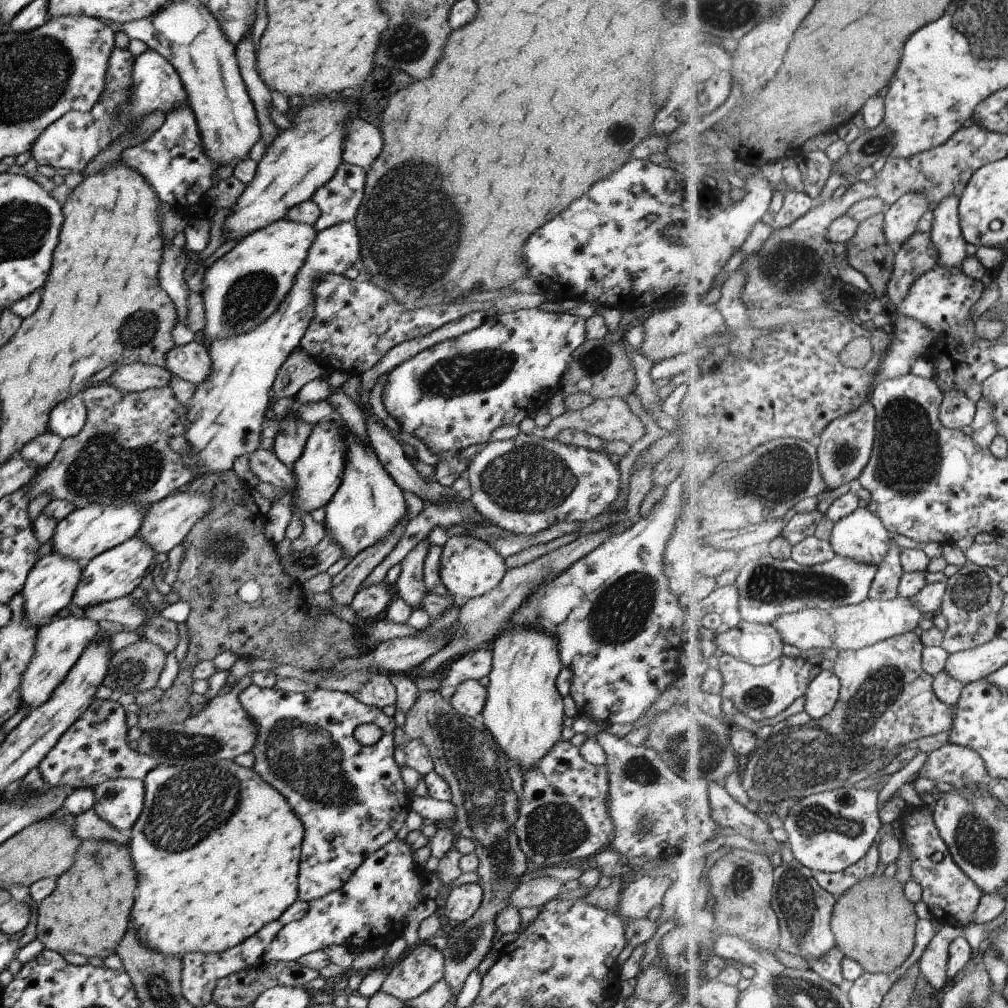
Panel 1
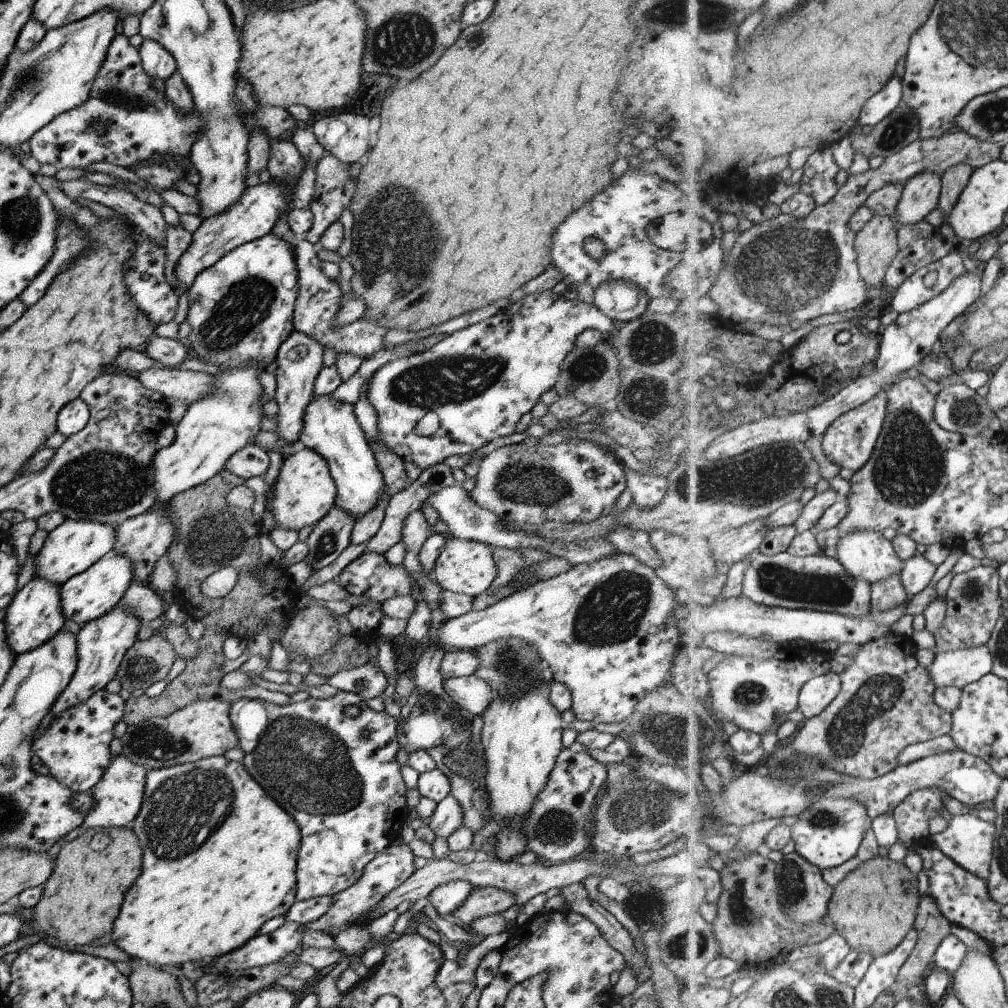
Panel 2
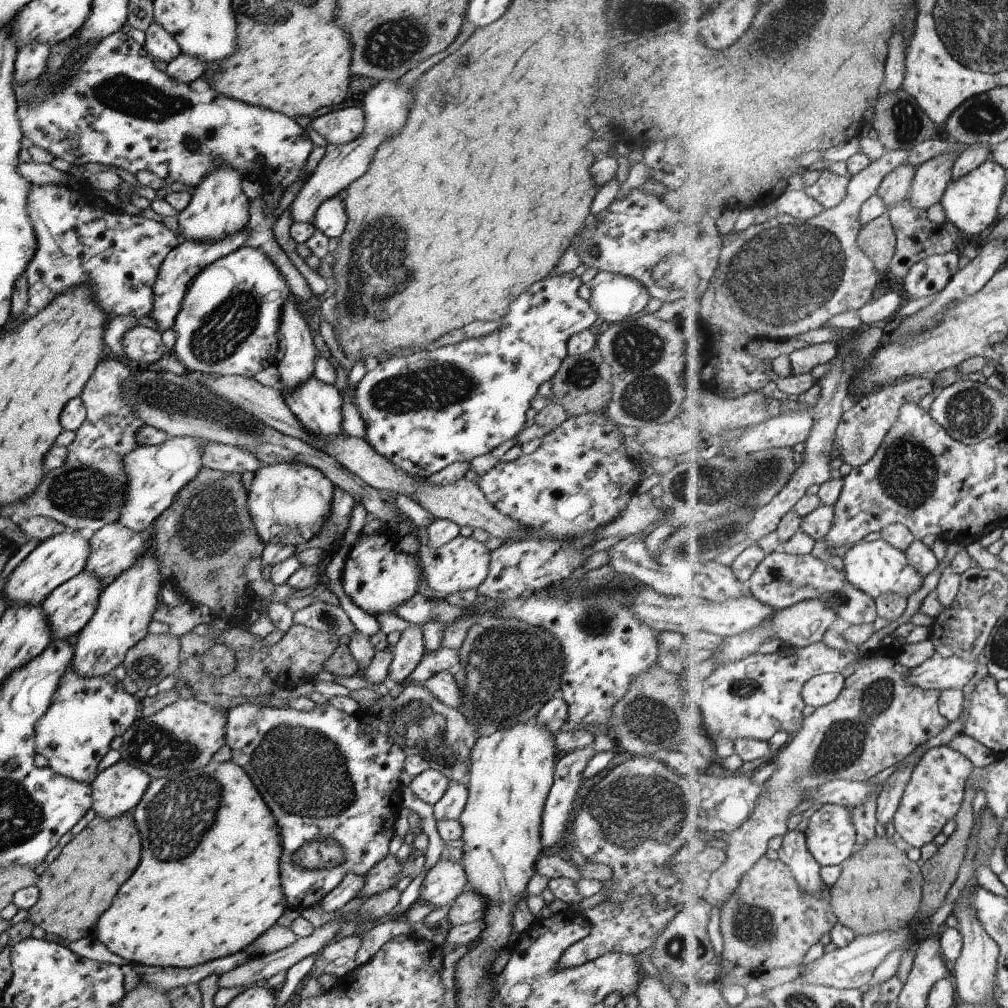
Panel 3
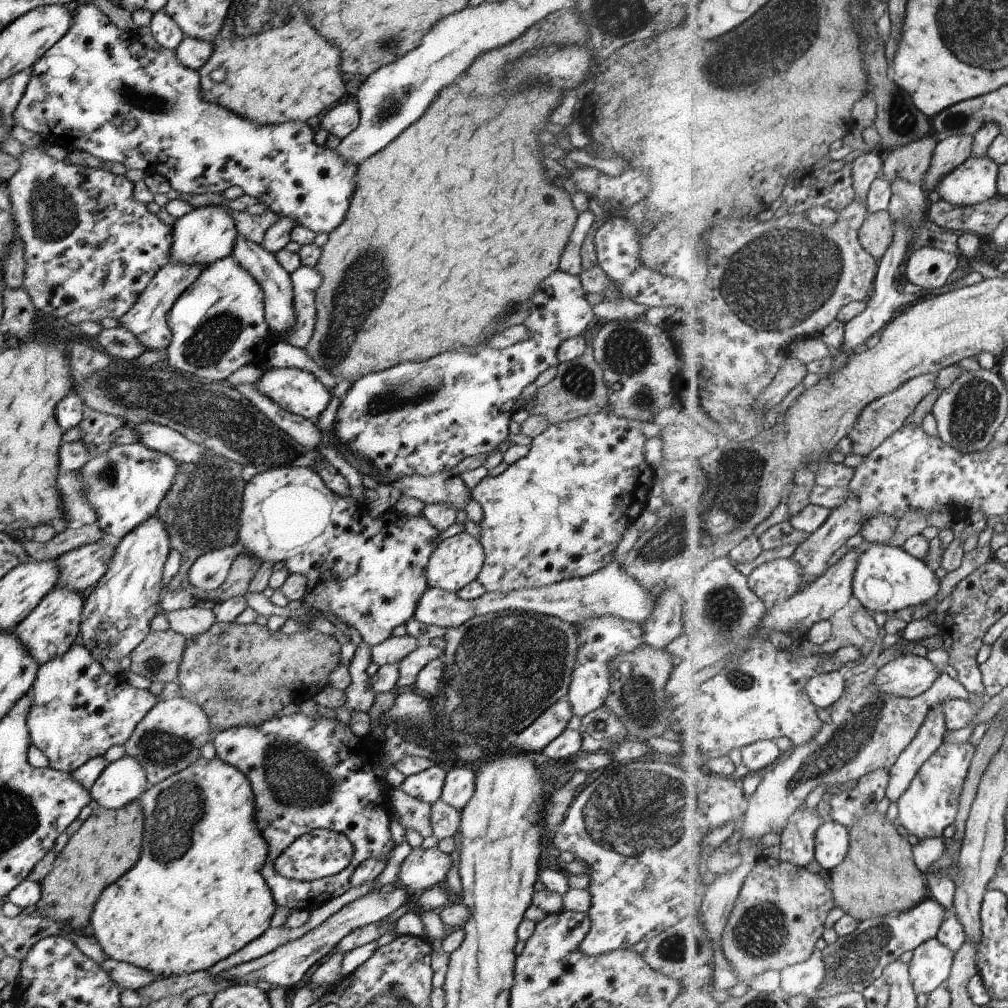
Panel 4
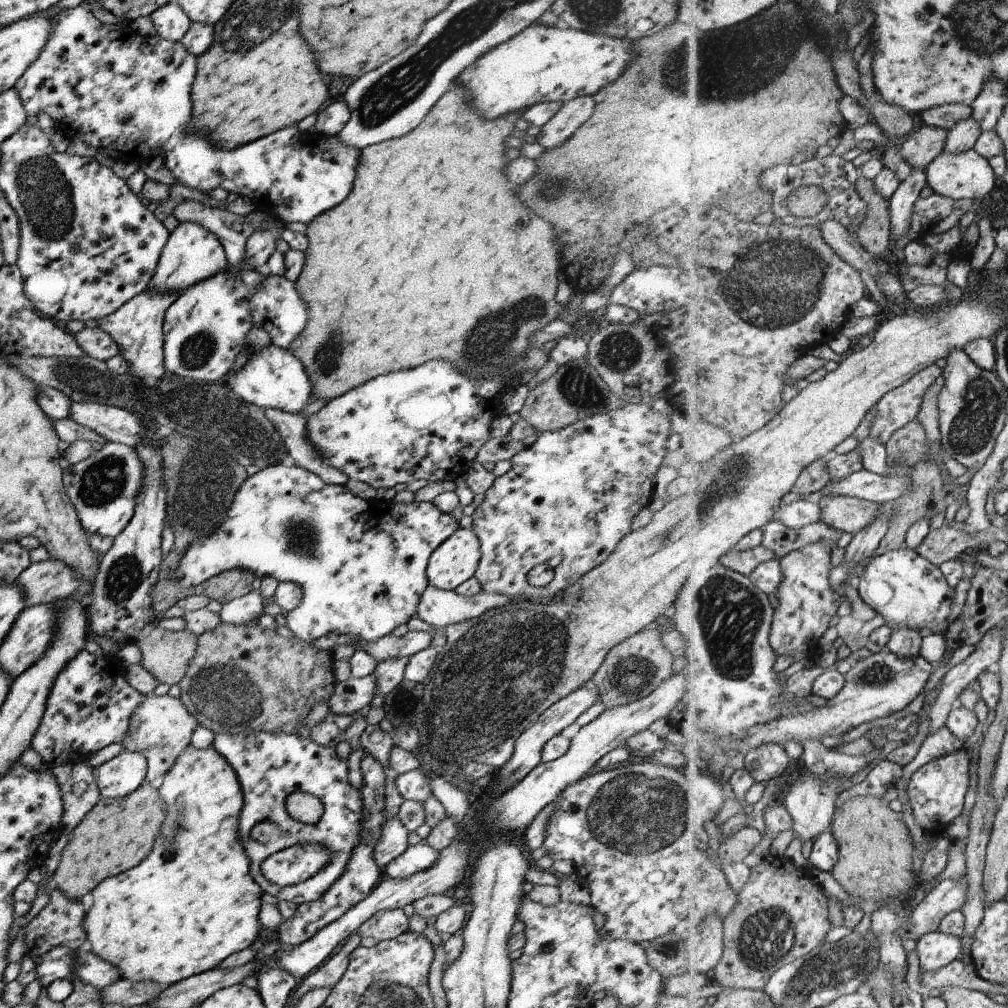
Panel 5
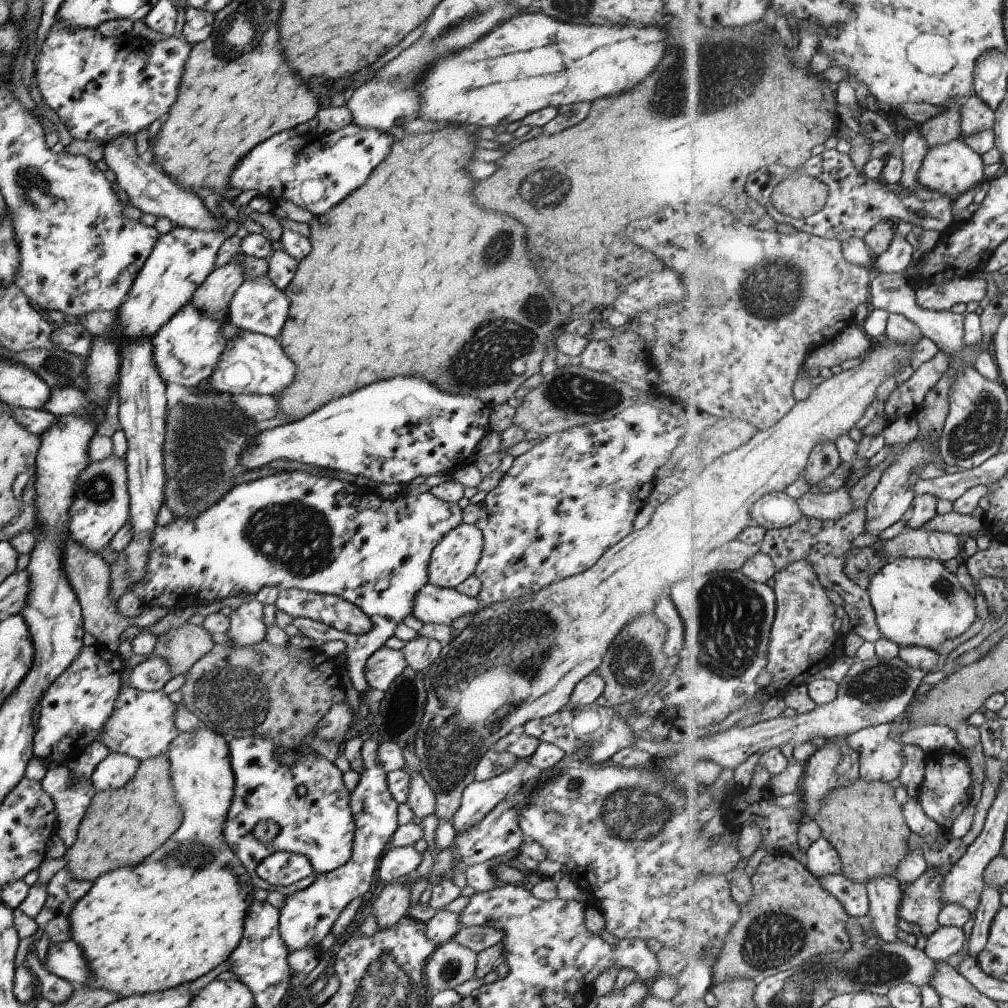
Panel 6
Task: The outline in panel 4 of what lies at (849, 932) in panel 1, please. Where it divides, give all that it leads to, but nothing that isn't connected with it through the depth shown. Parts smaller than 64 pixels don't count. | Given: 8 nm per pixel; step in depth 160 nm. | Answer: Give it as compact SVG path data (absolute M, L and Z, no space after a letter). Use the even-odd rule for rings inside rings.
M875 809L873 813L867 813L861 818L859 823L847 827L847 830L850 832L850 850L846 859L830 872L834 899L845 910L845 914L853 916L861 923L877 916L885 917L895 910L899 913L908 911L928 897L925 873L916 865L911 842L897 830L897 826L885 813L881 814Z

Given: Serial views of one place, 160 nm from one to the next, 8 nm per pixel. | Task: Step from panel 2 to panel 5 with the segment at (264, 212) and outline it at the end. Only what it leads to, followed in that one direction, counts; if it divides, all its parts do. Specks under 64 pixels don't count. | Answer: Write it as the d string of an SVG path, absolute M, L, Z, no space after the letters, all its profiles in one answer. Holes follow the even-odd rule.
M145 289L119 306L112 314L96 320L97 326L115 342L118 354L127 364L128 373L137 378L145 389L153 389L165 372L162 364L162 322L166 308L174 302L178 294Z

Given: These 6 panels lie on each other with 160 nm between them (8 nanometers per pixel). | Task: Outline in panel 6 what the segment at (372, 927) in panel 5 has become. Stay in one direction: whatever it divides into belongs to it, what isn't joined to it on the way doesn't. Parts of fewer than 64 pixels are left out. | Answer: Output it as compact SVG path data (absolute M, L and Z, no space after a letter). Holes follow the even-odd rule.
M405 877L385 883L373 904L370 913L377 924L377 932L389 930L399 924L410 908L410 890L405 888Z

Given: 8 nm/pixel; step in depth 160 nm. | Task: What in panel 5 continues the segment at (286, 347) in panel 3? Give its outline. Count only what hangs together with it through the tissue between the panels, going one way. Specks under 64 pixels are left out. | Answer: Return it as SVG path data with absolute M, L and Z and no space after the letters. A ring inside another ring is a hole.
M185 200L185 202L177 204L177 206L171 210L171 216L173 216L178 223L197 224L199 227L206 229L207 232L215 234L224 250L226 264L229 267L235 267L241 272L240 279L246 287L250 288L250 290L254 290L254 288L260 283L260 278L263 275L266 275L263 274L263 270L254 271L247 269L242 264L245 241L254 231L254 228L247 220L246 215L235 215L227 212L225 209L219 210L218 208L211 208L205 202L192 202L191 200Z

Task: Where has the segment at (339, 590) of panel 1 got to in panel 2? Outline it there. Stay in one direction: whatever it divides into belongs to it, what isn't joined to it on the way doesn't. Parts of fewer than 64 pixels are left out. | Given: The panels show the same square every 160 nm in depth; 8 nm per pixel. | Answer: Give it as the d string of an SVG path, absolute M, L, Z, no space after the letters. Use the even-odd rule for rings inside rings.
M437 463L431 465L429 468L423 469L418 478L414 481L410 481L410 485L401 492L390 494L387 506L384 508L384 515L381 519L378 529L375 534L367 541L366 547L363 551L374 552L377 554L384 553L388 548L391 548L393 544L400 541L402 522L410 512L416 511L422 506L425 500L429 499L433 493L441 490L445 487L450 487L455 484L452 477L451 469L443 464Z

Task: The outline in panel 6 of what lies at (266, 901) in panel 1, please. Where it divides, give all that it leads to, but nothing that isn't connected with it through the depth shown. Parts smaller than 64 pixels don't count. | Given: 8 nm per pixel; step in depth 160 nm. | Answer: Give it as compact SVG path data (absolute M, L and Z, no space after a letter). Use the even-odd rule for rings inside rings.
M199 724L195 730L189 732L178 732L167 747L170 783L176 803L180 806L181 820L175 832L155 850L151 856L147 856L143 862L135 866L119 867L98 876L91 888L73 905L68 914L68 925L70 939L81 949L90 970L89 978L81 985L90 989L105 989L118 995L119 998L131 995L142 995L154 992L166 991L175 987L181 987L202 977L209 971L217 968L225 962L227 955L239 944L239 938L243 934L243 920L247 916L247 908L253 902L254 888L248 879L245 868L239 863L237 857L231 852L222 835L222 824L232 797L234 778L230 767L227 738L224 734L212 731L210 728Z

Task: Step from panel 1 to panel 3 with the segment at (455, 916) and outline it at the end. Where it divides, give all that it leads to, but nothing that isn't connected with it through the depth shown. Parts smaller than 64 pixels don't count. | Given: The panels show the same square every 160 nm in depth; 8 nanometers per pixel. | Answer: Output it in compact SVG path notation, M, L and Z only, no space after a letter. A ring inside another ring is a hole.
M440 858L422 876L419 900L439 908L451 904L467 890L466 876L458 862Z

